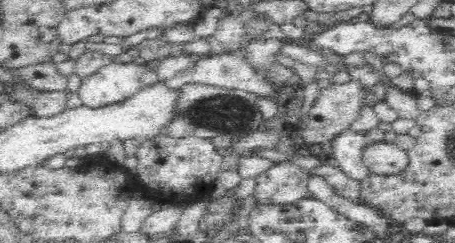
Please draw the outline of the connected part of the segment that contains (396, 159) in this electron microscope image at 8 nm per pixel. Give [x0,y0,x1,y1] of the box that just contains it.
[363,142,409,176]

